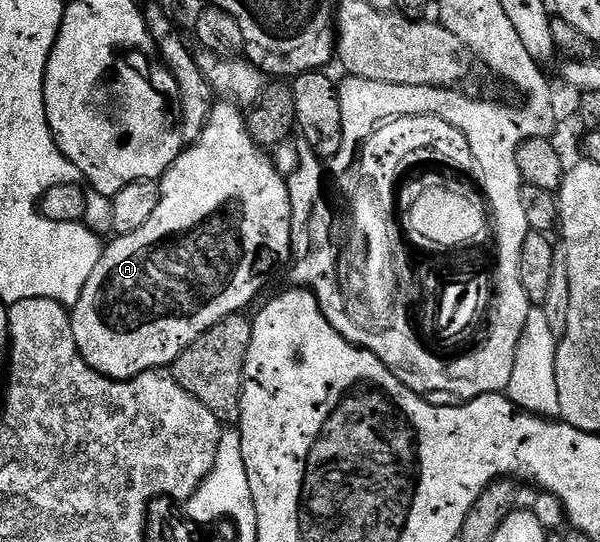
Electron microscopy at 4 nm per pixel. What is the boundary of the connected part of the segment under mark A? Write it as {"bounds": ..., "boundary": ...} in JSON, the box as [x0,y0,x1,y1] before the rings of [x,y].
{"bounds":[70,99,292,381],"boundary":[[[223,99],[217,100],[212,106],[210,123],[206,123],[206,131],[193,145],[187,146],[176,158],[175,163],[159,178],[160,202],[154,215],[138,231],[121,233],[115,239],[103,246],[103,253],[98,259],[98,265],[94,267],[90,279],[82,289],[81,297],[75,306],[70,309],[72,315],[72,330],[74,331],[74,343],[78,343],[78,351],[82,359],[94,371],[98,371],[107,377],[113,377],[116,381],[130,381],[139,373],[151,373],[170,367],[214,323],[226,319],[230,315],[247,310],[247,305],[259,295],[268,281],[268,276],[279,267],[280,261],[291,258],[292,254],[292,229],[291,229],[291,201],[288,182],[285,174],[276,170],[276,165],[267,157],[265,150],[250,135],[248,123],[241,106],[233,105],[232,102]]]}

